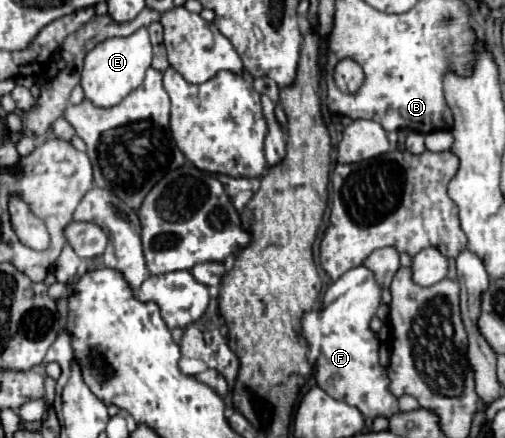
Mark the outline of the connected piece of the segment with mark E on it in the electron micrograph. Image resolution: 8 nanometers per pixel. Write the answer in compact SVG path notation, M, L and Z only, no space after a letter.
M140 28L126 38L108 38L100 42L84 58L84 70L82 70L84 98L94 102L94 106L98 108L116 106L134 88L142 84L144 72L150 68L150 64L152 64L152 44L146 28Z

